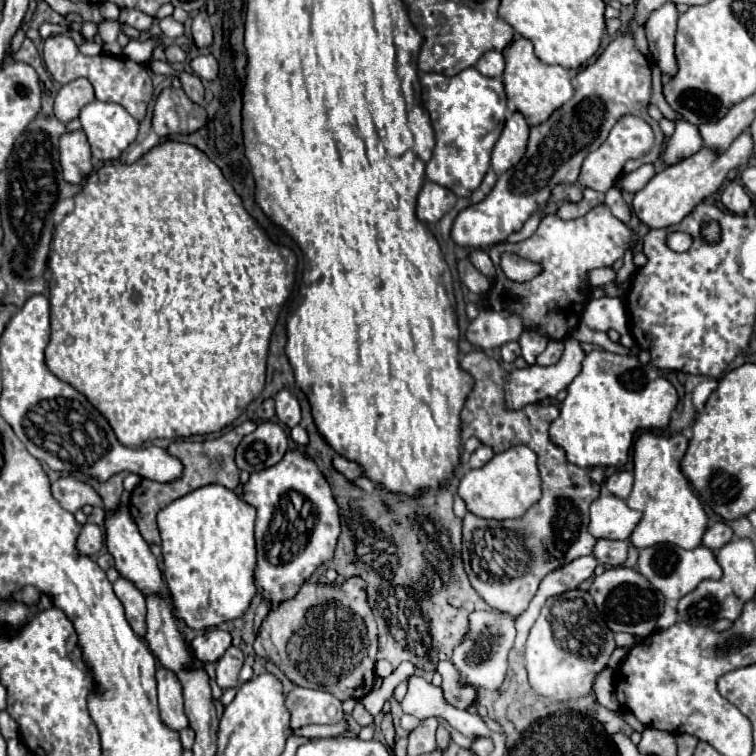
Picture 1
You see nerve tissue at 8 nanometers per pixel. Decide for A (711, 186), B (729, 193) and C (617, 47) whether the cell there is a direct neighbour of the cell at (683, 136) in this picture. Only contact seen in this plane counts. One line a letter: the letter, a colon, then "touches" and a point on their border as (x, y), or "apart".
A: touches (684, 158)
B: apart
C: touches (663, 148)

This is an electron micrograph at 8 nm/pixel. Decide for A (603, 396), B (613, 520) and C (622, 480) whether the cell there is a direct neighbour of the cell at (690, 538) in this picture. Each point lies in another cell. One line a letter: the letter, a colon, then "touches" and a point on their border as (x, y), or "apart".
A: touches (637, 437)
B: touches (638, 521)
C: touches (632, 485)

